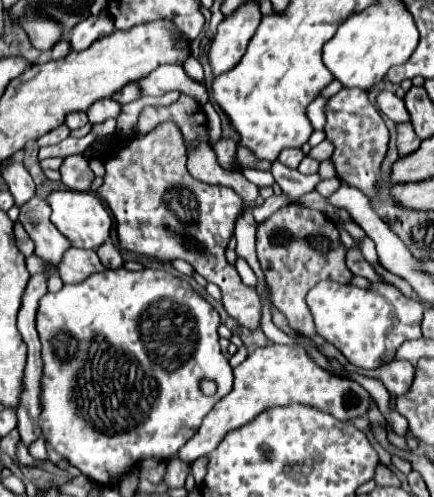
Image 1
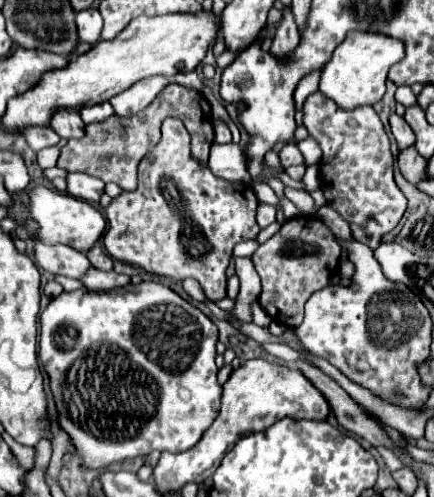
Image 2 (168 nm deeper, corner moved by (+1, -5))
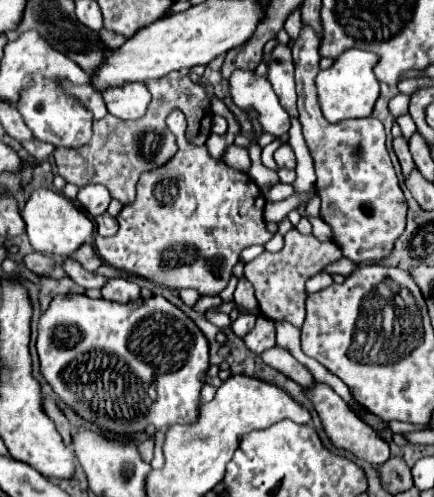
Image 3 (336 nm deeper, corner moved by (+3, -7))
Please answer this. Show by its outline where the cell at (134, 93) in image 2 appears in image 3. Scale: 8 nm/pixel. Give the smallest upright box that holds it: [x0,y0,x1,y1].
[104,84,150,120]

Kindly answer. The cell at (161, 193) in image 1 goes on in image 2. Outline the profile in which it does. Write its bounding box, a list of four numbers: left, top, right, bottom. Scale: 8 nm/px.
[104,118,260,302]

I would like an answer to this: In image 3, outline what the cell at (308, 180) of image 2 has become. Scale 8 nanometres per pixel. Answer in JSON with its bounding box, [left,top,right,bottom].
[264,196,296,224]

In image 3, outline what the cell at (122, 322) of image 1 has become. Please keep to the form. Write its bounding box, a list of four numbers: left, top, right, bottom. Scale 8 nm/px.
[36,294,208,434]

